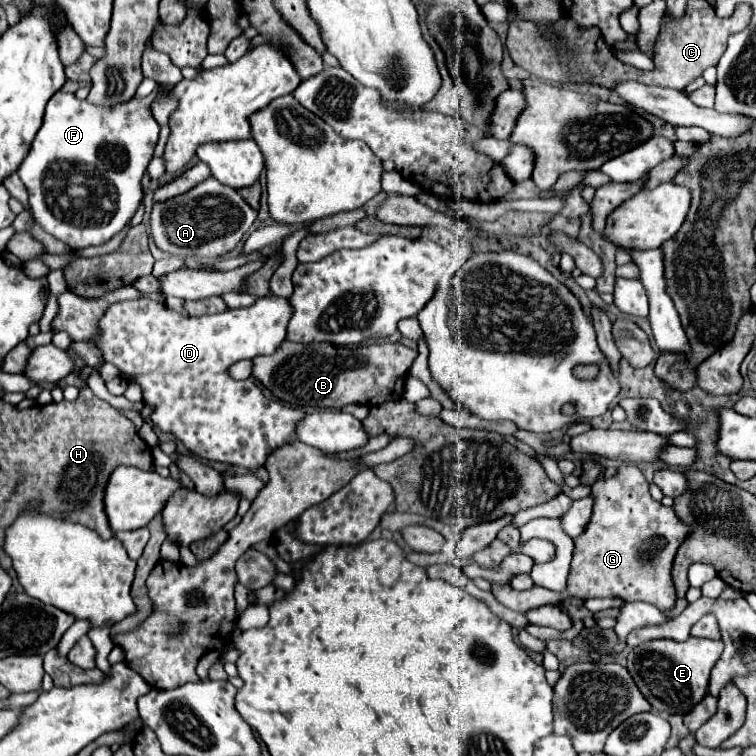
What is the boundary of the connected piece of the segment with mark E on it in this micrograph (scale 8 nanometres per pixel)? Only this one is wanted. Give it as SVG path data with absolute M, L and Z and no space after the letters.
M689 637L683 643L669 639L649 641L629 651L627 669L653 711L687 715L707 695L711 669L715 667L723 649L724 643L721 639Z

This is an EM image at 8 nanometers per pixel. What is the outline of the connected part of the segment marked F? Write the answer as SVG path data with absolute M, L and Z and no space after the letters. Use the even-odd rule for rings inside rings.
M161 85L141 101L131 99L129 103L111 109L95 107L65 91L57 91L49 99L43 125L31 143L29 155L17 169L17 175L29 191L33 219L47 233L61 239L71 249L83 249L89 245L101 245L109 241L135 215L143 197L141 177L153 157L153 149L159 139L159 123L153 119L153 115L149 115L149 107L160 90Z

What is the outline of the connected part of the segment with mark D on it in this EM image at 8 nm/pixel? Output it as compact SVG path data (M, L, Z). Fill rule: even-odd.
M261 297L257 299L255 305L251 307L241 307L241 309L229 309L225 313L217 313L217 315L203 315L203 317L185 317L181 313L177 313L175 309L167 307L165 303L159 303L159 301L153 301L153 299L137 299L137 301L119 301L119 303L113 303L105 315L101 317L99 321L99 333L95 337L95 343L99 345L99 349L103 351L103 357L107 363L113 363L123 375L129 377L131 383L137 383L143 391L143 403L147 403L153 411L151 411L151 421L155 427L159 427L163 433L169 433L173 435L193 457L197 459L205 459L205 461L219 461L219 463L227 463L227 465L239 465L247 471L257 471L259 467L265 465L265 459L277 449L281 447L283 443L293 443L297 441L297 423L301 423L301 419L305 419L305 411L303 409L293 409L293 407L287 407L287 405L281 405L281 403L275 403L275 401L269 401L261 389L255 385L253 379L233 379L229 375L229 367L241 359L253 359L253 357L259 357L259 355L271 355L273 351L277 351L277 347L283 343L285 339L285 329L287 329L287 323L289 323L289 317L291 317L291 305L287 299L281 299L281 297Z

